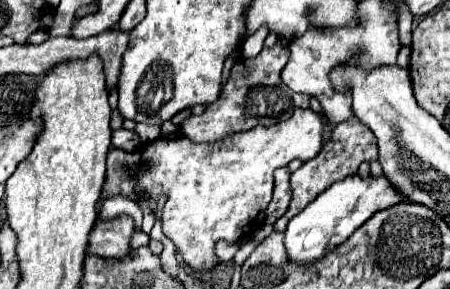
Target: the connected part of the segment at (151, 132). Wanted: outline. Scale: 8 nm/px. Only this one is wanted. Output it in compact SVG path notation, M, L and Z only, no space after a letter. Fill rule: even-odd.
M137 123L135 132L139 135L143 144L150 143L161 137L160 127L145 123Z

